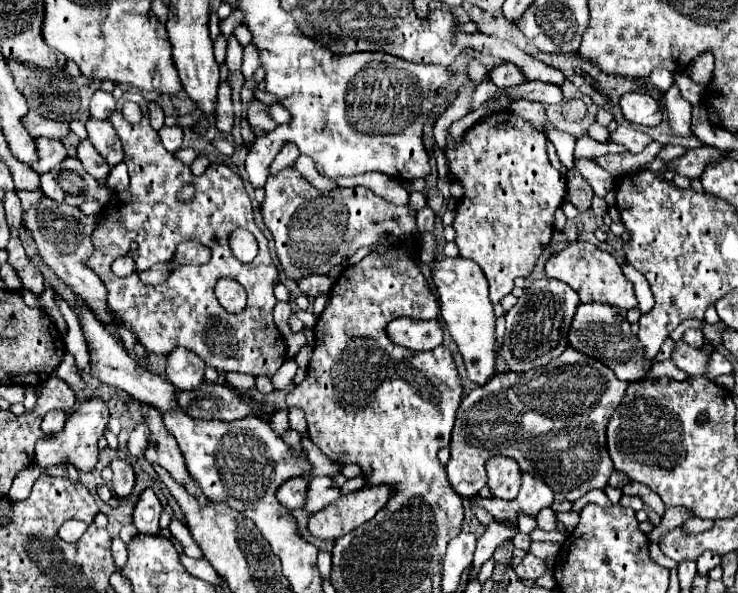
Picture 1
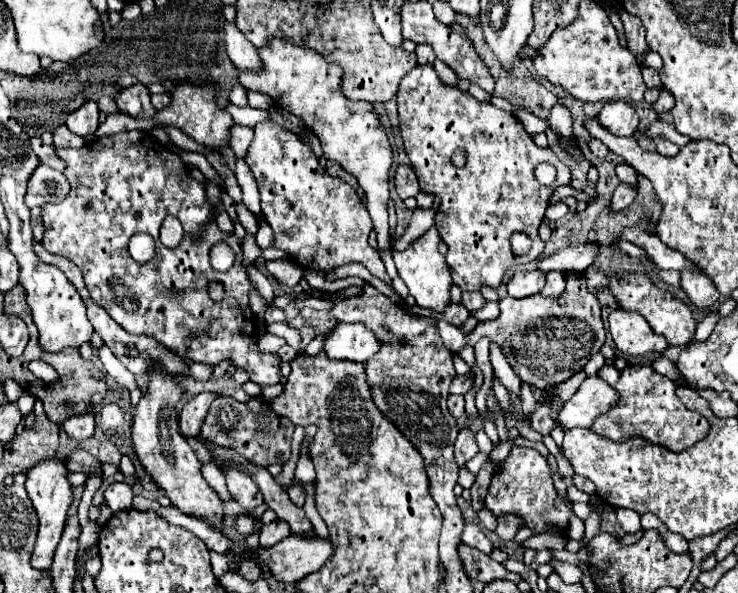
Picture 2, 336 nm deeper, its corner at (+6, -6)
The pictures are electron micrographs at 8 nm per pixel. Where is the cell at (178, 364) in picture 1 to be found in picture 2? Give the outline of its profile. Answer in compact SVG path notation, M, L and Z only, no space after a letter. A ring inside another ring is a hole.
M202 392L184 404L180 412L180 432L184 438L196 438L200 434L206 412L216 396L218 396L216 392Z

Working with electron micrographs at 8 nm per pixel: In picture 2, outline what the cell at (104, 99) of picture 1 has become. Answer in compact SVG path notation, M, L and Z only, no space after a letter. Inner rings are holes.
M88 100L86 104L82 104L78 110L74 110L72 114L68 114L66 118L66 126L70 128L70 132L88 138L98 130L98 106L94 100Z

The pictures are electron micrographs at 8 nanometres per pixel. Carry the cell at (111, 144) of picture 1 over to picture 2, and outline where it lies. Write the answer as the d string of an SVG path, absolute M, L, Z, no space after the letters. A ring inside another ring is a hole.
M64 124L52 132L52 140L54 140L54 146L60 146L60 148L78 148L84 144L84 140L80 136L74 136Z

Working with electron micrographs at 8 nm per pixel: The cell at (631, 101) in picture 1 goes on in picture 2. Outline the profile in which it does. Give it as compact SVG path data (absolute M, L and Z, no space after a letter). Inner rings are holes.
M608 102L598 114L598 122L614 136L634 136L638 126L636 110L626 102Z

